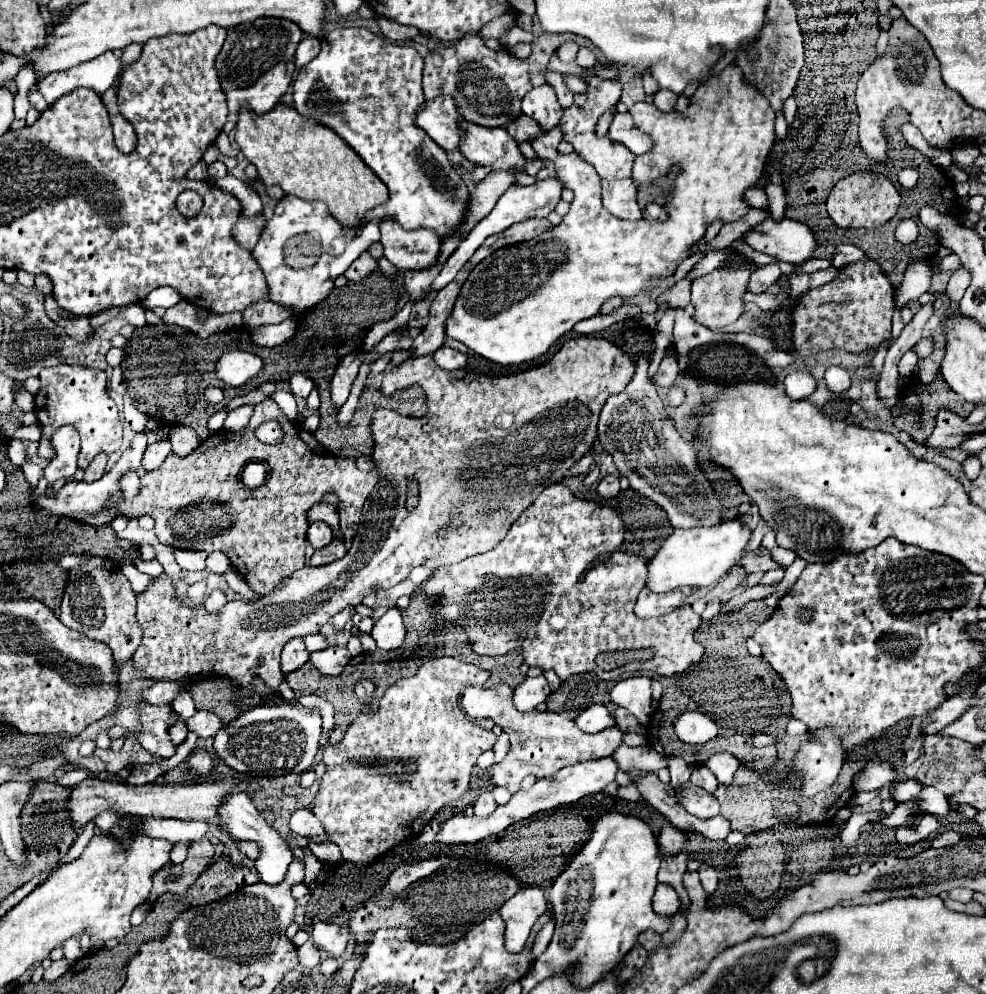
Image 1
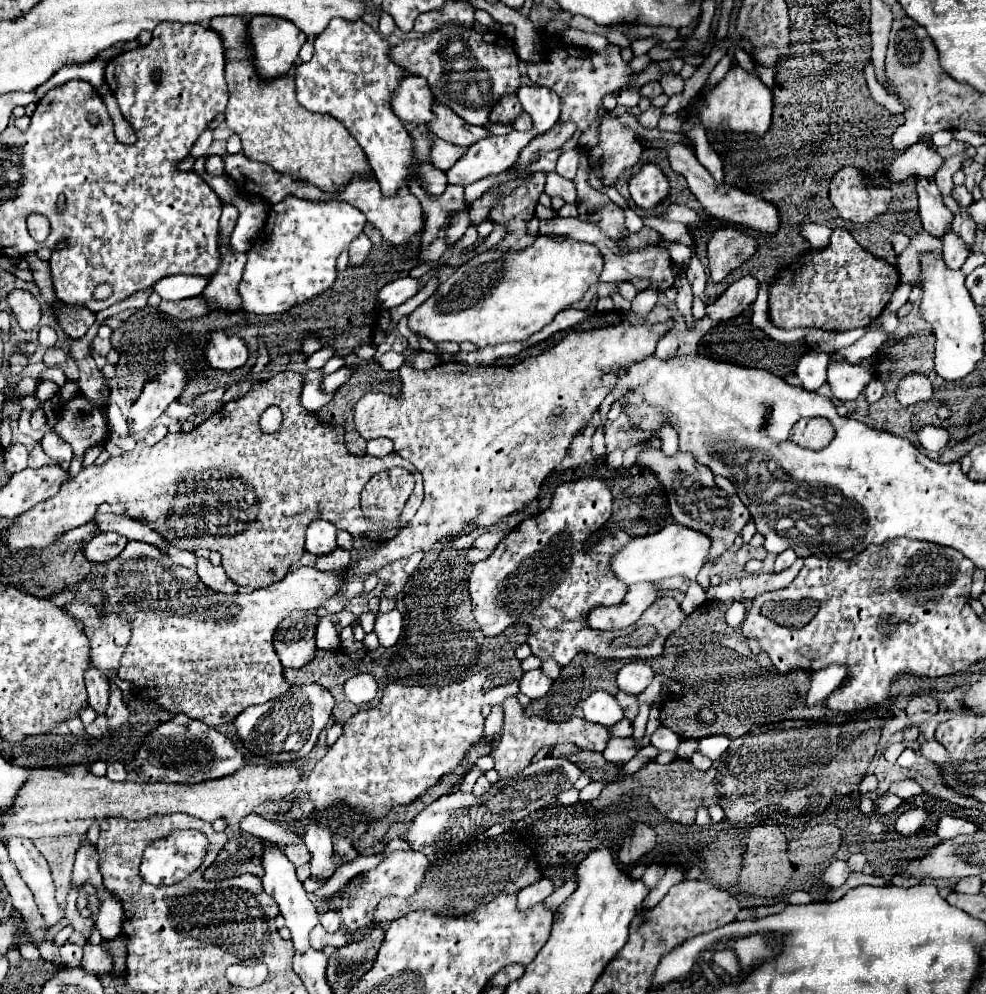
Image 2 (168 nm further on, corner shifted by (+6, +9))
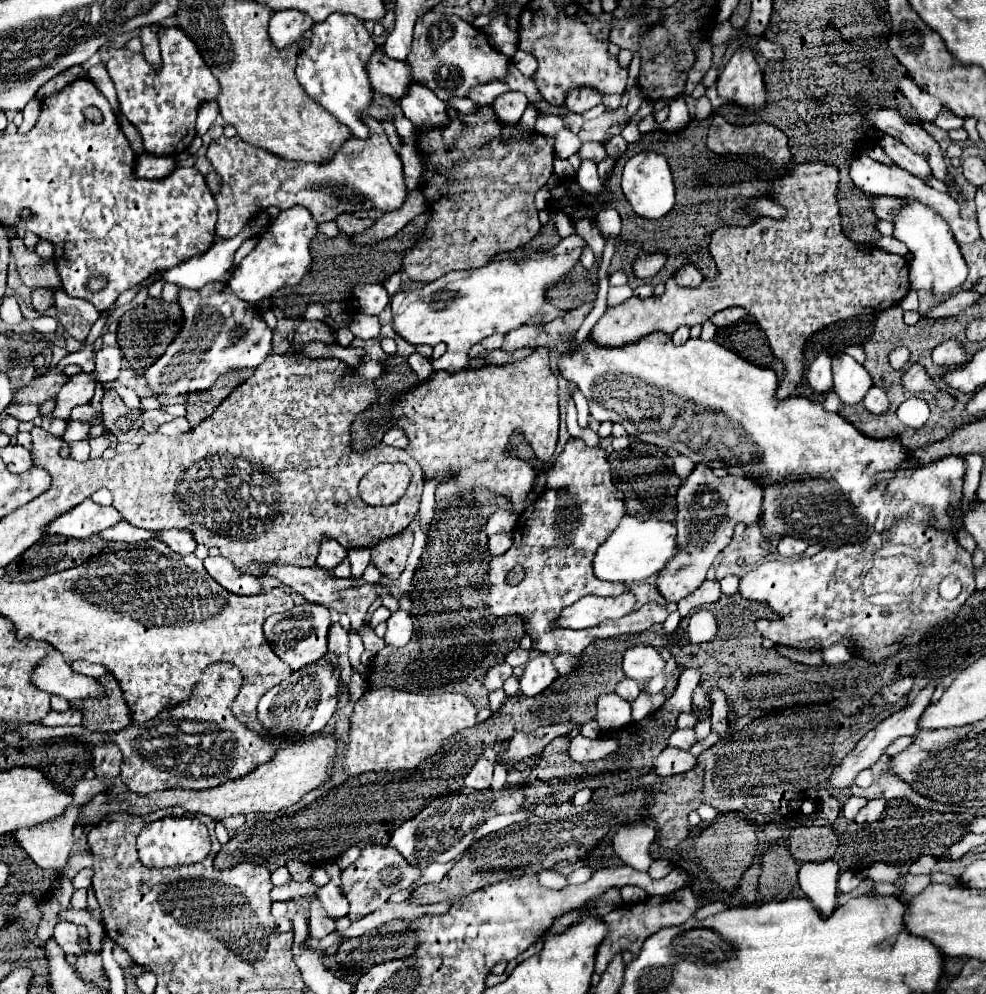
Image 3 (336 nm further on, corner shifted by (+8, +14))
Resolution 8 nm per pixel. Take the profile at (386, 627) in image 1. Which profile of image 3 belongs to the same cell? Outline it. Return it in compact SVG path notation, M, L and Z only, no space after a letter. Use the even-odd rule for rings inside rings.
M397 610L387 620L387 632L385 632L385 644L389 646L405 646L413 636L413 622L411 616L405 610Z

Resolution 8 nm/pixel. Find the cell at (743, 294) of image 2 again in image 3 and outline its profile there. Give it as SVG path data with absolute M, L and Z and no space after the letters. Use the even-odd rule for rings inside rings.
M731 306L731 308L725 308L725 310L717 312L717 314L711 318L711 322L713 322L715 326L729 326L729 324L735 324L739 318L743 318L745 314L747 314L745 308L741 308L741 306Z

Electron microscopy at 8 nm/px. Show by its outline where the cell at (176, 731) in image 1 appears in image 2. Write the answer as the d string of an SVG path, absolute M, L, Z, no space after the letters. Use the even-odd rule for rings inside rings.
M175 715L173 719L161 723L157 729L147 733L145 743L135 753L135 771L145 783L179 783L193 785L211 779L221 779L233 775L245 767L245 757L237 751L235 743L219 733L215 727L209 727L187 715ZM147 765L147 771L143 767Z

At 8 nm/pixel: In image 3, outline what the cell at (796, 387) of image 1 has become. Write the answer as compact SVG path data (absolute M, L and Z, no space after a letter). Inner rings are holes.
M821 352L811 366L807 368L807 382L811 384L811 388L815 388L817 392L827 392L833 386L831 380L831 358L829 354Z

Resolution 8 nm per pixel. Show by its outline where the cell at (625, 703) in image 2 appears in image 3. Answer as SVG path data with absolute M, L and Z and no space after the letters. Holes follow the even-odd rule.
M625 678L623 682L617 684L615 692L617 692L621 698L625 698L627 702L633 702L633 700L641 694L641 688L639 688L639 684L637 684L635 680L627 680L627 678Z

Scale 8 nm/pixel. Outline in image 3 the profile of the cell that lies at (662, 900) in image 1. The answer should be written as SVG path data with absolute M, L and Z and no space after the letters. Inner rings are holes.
M643 822L623 824L623 826L619 826L619 830L613 838L613 852L627 866L631 866L639 872L647 872L649 864L653 862L649 850L651 850L655 838L657 838L657 832Z

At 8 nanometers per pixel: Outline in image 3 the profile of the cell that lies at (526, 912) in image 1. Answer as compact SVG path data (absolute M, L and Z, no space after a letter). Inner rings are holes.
M545 870L545 872L539 872L539 886L545 886L545 888L565 888L567 882L565 882L565 876L561 876L559 872L555 870Z

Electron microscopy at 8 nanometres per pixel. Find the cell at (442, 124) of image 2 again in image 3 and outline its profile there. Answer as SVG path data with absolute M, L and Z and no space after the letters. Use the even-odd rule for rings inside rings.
M413 84L411 92L407 92L407 96L403 96L403 100L399 100L403 114L415 124L431 124L431 126L445 126L449 122L447 110L443 106L443 102L427 88L423 88L421 84Z

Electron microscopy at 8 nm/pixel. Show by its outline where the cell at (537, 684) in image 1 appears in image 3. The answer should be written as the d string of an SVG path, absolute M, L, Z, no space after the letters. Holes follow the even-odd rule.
M541 654L541 656L527 662L523 676L521 676L521 692L525 696L535 696L537 692L543 692L557 676L559 674L553 668L551 658Z

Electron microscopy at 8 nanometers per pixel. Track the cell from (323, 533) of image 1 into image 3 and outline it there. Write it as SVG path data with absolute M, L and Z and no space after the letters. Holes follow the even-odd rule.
M323 536L321 538L321 544L319 544L319 556L317 556L317 566L321 568L327 568L327 570L333 570L343 558L345 558L347 550L335 542L333 538L329 536Z

